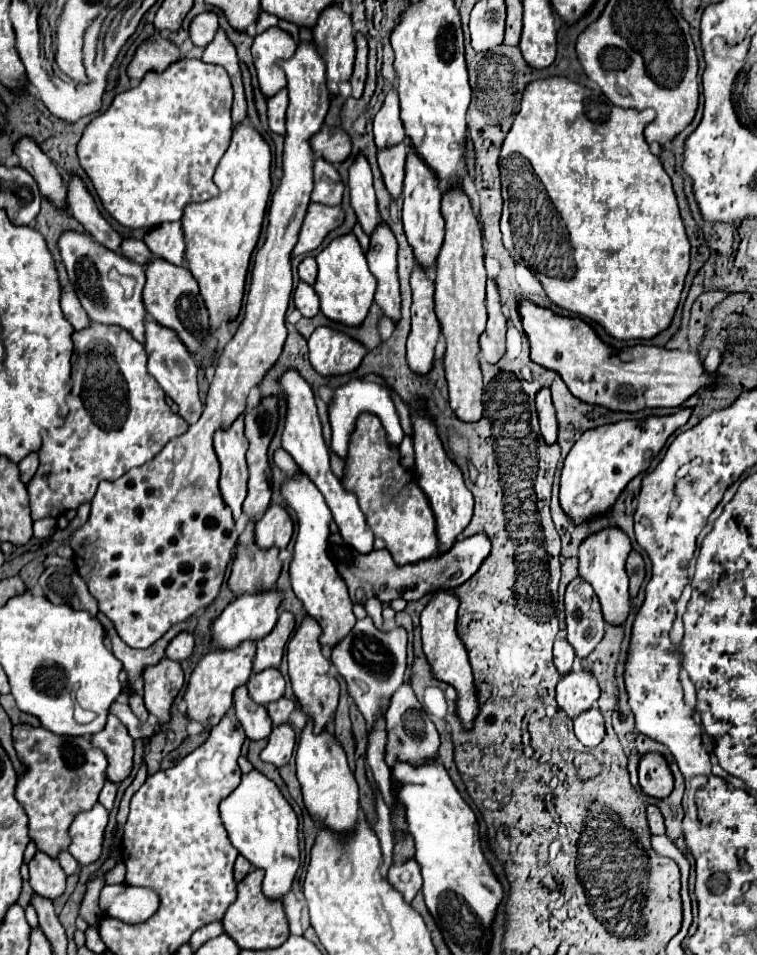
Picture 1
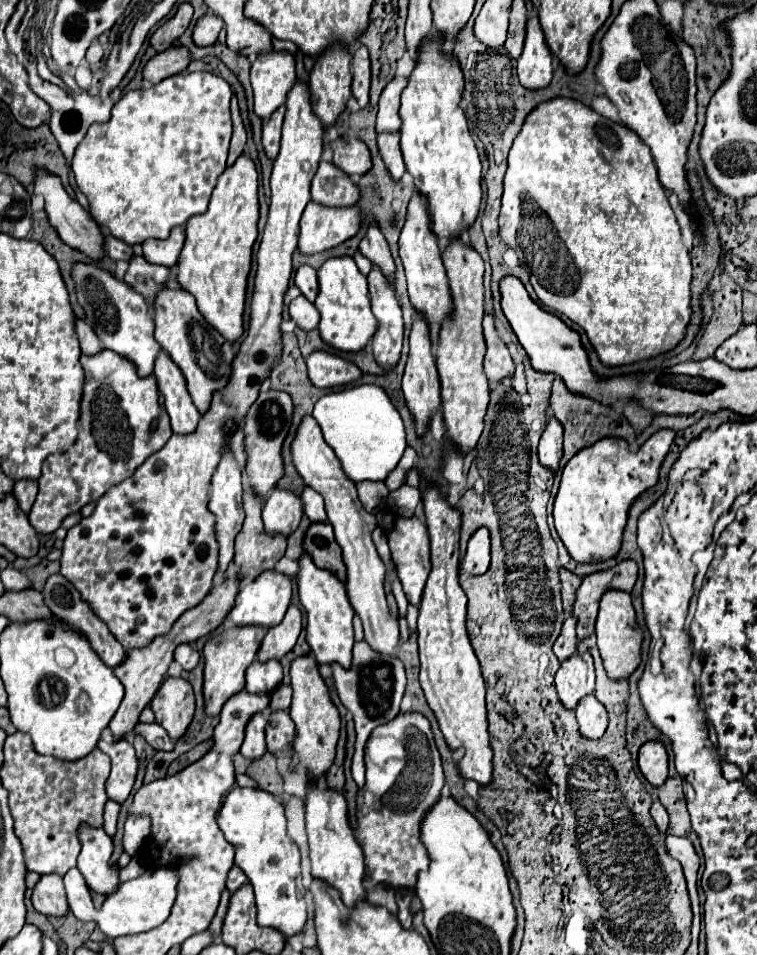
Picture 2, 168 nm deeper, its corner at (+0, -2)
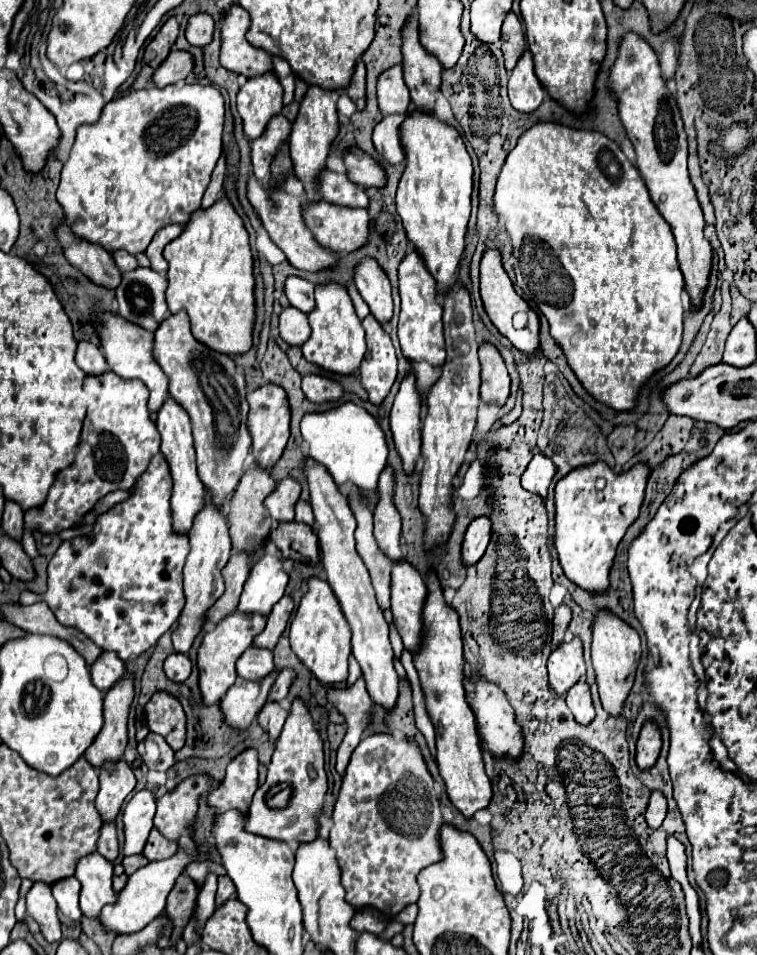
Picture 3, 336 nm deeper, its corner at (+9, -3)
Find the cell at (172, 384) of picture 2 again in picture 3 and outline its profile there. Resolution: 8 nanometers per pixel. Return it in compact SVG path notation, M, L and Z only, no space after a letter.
M169 395L163 403L163 407L157 411L157 429L161 433L161 453L165 455L169 467L171 467L171 477L173 477L173 497L171 497L173 529L177 533L187 533L191 529L193 517L203 507L205 489L201 489L201 479L197 477L197 463L195 463L195 449L193 449L189 415Z

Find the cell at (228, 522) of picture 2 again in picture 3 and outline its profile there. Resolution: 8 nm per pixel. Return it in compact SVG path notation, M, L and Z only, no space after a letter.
M205 497L205 509L201 509L201 513L197 515L197 521L193 521L193 533L189 533L189 539L191 539L191 553L183 569L183 587L185 587L187 603L179 617L177 629L173 631L173 647L179 653L189 651L193 639L197 637L197 633L205 623L205 611L223 593L221 569L227 565L231 557L231 539L229 539L225 509L213 509L213 505L209 505L209 497Z

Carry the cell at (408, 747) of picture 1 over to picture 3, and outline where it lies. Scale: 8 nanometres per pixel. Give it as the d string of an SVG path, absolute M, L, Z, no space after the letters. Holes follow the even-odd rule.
M375 733L375 735L369 735L367 739L363 739L363 741L357 745L357 749L353 751L351 763L349 763L347 773L345 773L345 777L343 777L341 791L339 791L339 797L337 797L337 803L335 803L335 811L333 811L333 829L331 829L331 833L329 833L329 843L331 843L331 847L335 849L337 859L339 859L339 865L341 865L341 883L343 883L343 887L345 887L345 891L347 891L347 897L345 897L345 899L347 899L353 907L357 907L357 909L359 909L359 907L367 907L367 905L377 907L377 909L379 909L381 913L385 913L387 917L395 917L405 905L415 903L417 897L419 897L419 885L417 885L417 881L415 881L417 873L419 873L423 867L427 867L427 865L431 865L431 863L437 863L437 861L441 859L441 847L439 847L439 839L437 839L437 833L439 833L441 823L443 823L443 817L441 817L441 811L439 811L439 799L437 799L435 791L433 791L433 777L431 777L431 773L429 773L429 769L427 769L427 763L425 763L425 759L423 759L423 755L421 755L421 749L419 749L417 741L415 741L415 739L399 739L399 741L397 741L391 733ZM377 747L385 747L385 749L387 749L385 759L383 759L381 763L377 763L377 761L367 761L367 755L369 755L373 749L377 749Z

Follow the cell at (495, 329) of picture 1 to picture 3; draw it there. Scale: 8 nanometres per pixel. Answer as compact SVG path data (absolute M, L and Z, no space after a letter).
M481 341L479 345L479 363L481 363L481 399L497 401L503 405L509 397L509 373L503 357L497 347L489 341Z

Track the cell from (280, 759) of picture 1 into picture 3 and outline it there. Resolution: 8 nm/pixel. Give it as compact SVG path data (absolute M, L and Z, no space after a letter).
M269 701L269 703L259 711L257 723L259 723L259 725L265 729L265 733L269 735L269 743L277 743L285 719L287 719L287 709L285 709L285 705L281 705L281 703L271 703L271 701Z

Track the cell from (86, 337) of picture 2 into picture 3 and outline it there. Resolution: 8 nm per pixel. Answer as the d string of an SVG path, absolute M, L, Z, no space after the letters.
M79 341L75 361L89 375L99 375L99 373L107 371L107 361L105 361L101 349L89 341Z

